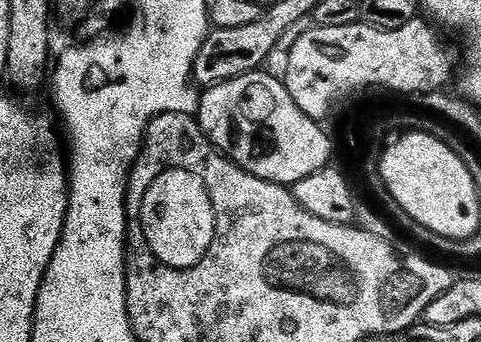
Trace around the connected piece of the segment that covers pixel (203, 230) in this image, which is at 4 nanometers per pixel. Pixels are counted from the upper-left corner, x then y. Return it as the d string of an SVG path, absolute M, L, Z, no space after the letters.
M168 169L151 183L137 210L137 223L149 250L165 266L187 270L205 257L217 232L214 203L197 175L182 169Z

